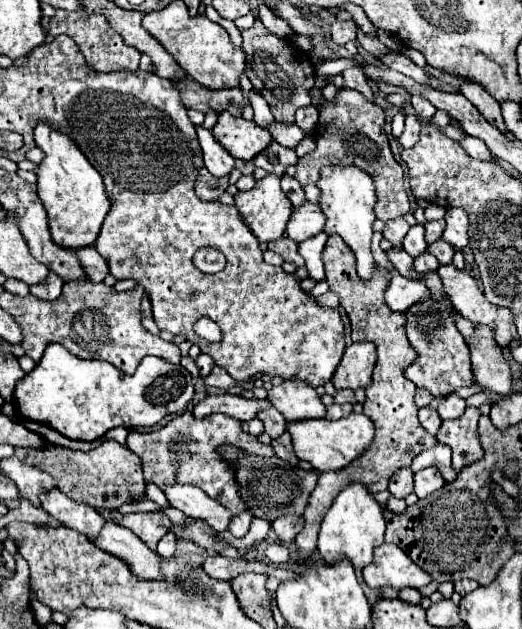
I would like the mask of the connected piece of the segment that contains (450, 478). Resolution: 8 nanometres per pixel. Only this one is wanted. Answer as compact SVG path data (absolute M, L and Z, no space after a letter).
M436 444L430 450L426 450L424 454L420 454L414 462L412 462L412 470L418 472L426 466L436 466L440 470L440 474L444 476L446 482L454 482L460 474L460 470L452 468L452 450L444 444Z

